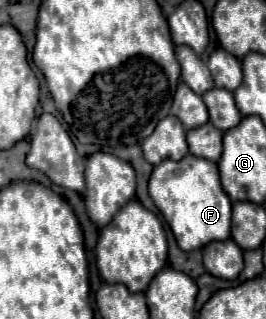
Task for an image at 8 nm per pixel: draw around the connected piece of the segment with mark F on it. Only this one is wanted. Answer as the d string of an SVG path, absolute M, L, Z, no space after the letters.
M193 154L179 162L167 158L157 164L149 178L149 196L171 226L181 250L197 250L213 240L229 238L231 228L231 200L221 188L217 164Z

